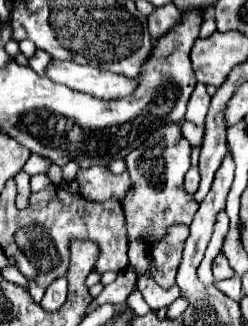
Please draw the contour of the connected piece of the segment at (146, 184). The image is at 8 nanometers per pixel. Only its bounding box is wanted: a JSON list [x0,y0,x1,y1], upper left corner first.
[121,123,199,245]

